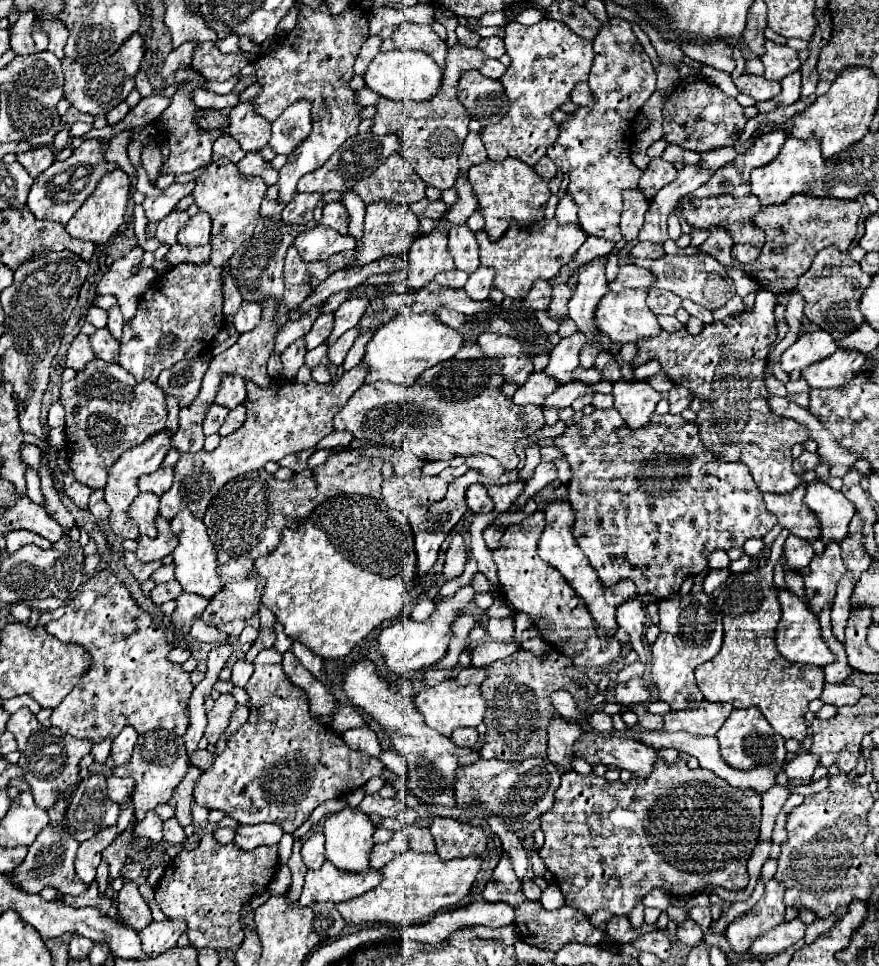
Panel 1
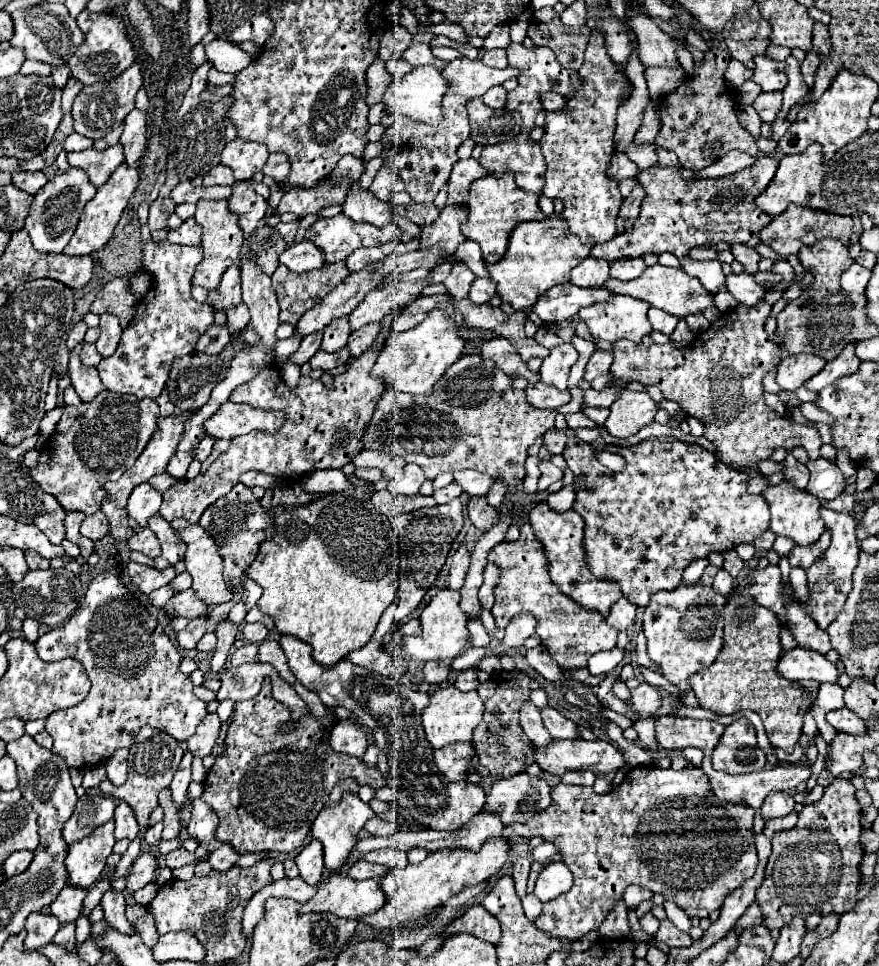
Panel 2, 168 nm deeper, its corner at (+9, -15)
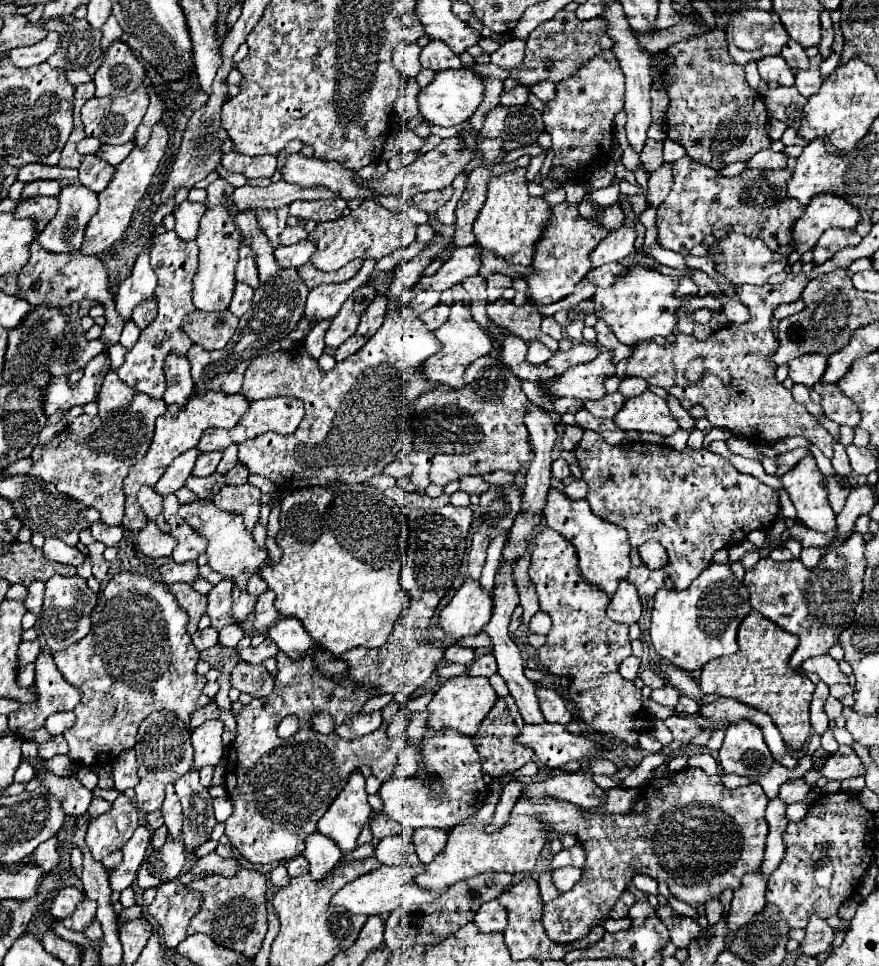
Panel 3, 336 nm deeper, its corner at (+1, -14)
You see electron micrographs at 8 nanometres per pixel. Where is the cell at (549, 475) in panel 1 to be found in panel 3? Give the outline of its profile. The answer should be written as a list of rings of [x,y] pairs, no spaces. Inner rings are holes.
[[[562,458],[554,460],[554,462],[552,462],[552,476],[554,476],[554,478],[558,478],[558,480],[564,480],[564,478],[568,478],[568,476],[570,476],[568,462],[566,462],[566,460],[562,460]]]

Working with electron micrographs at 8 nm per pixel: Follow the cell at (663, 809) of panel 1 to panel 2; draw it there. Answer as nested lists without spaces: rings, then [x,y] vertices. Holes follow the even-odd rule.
[[[654,765],[632,767],[624,781],[604,795],[598,795],[592,787],[566,785],[560,781],[552,789],[552,805],[548,811],[540,811],[532,823],[518,827],[524,837],[540,835],[546,841],[552,841],[574,875],[574,885],[568,893],[544,903],[542,915],[534,921],[536,927],[552,937],[580,939],[588,931],[596,931],[600,927],[606,915],[622,899],[628,885],[640,885],[652,893],[660,893],[666,901],[674,901],[690,917],[708,917],[710,911],[720,909],[724,899],[754,875],[758,863],[752,833],[754,811],[743,811],[749,807],[738,809],[718,801],[708,787],[698,793],[700,775],[704,775],[702,769],[694,769],[690,765],[678,771]]]

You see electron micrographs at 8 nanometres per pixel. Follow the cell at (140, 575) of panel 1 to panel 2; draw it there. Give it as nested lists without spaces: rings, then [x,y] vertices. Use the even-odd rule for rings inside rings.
[[[128,563],[126,571],[128,571],[128,577],[130,577],[132,585],[136,585],[136,589],[144,595],[152,593],[154,589],[158,589],[162,585],[168,585],[172,581],[172,577],[176,575],[176,571],[172,567],[156,571],[152,567],[138,565],[138,563]]]

